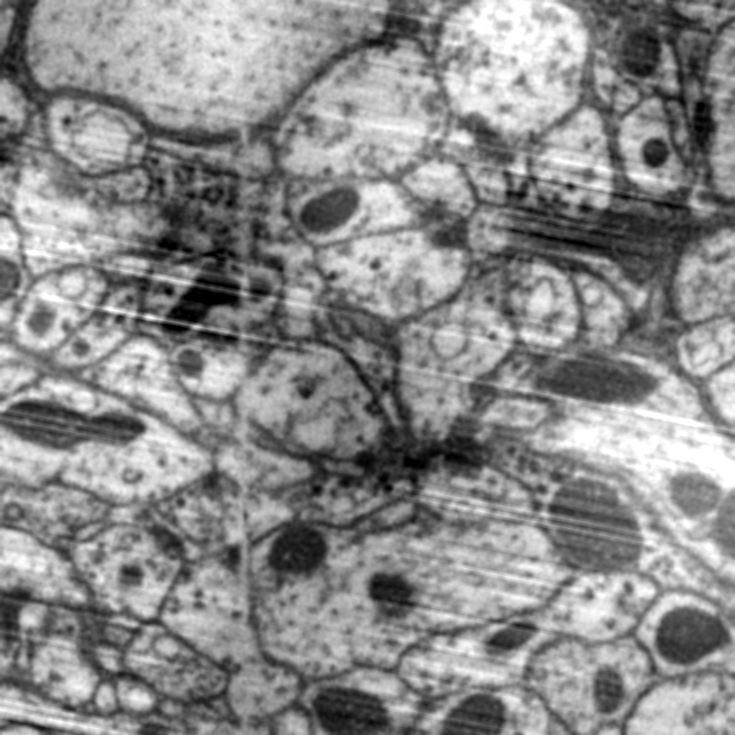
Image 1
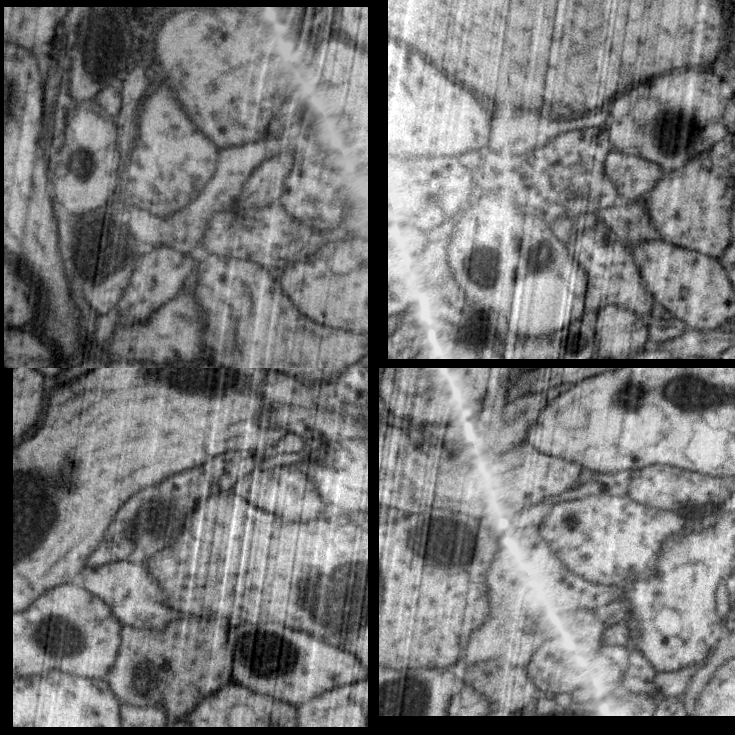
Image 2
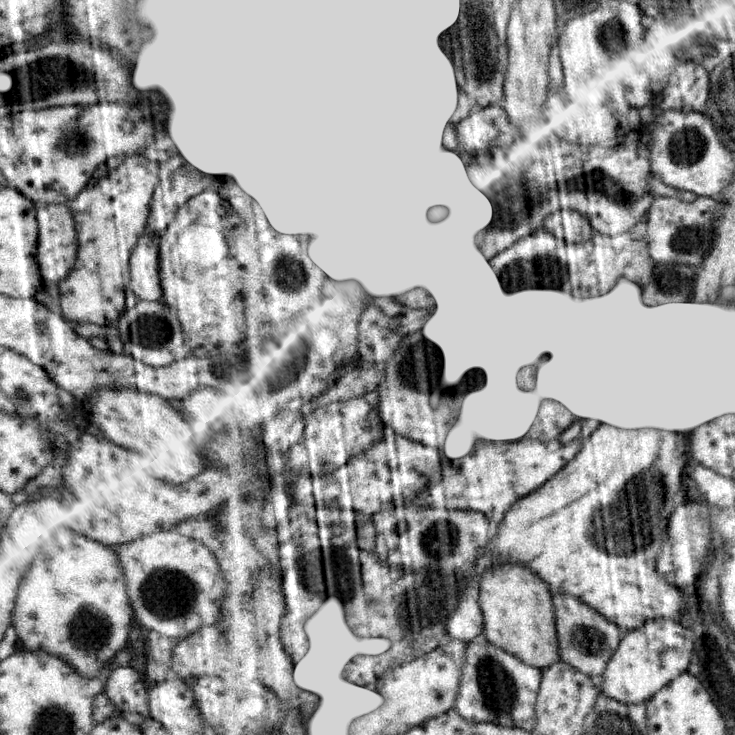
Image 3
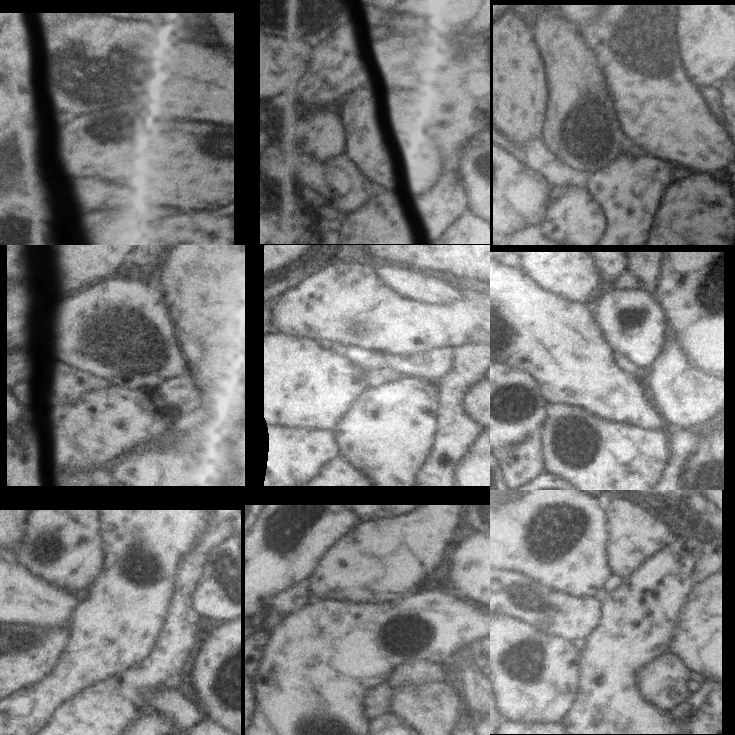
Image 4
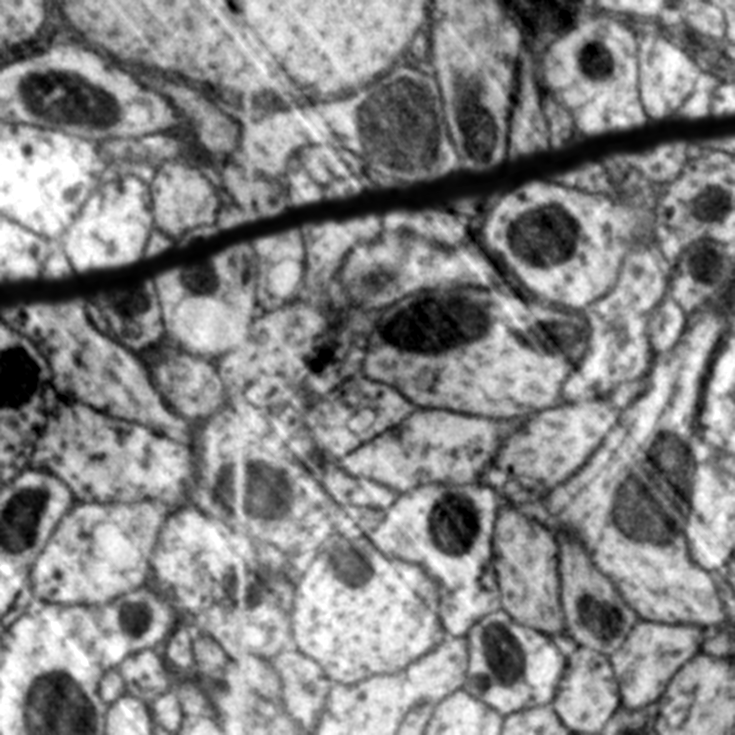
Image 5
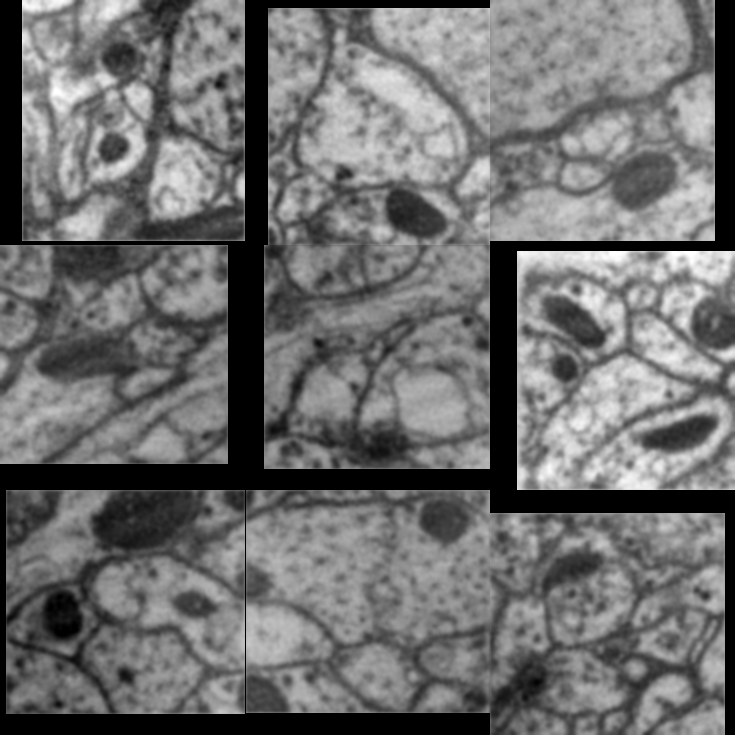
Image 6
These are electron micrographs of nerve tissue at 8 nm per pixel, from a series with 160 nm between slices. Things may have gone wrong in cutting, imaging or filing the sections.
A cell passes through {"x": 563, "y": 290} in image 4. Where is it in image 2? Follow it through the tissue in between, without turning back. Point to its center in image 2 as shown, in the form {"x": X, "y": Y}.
{"x": 694, "y": 208}

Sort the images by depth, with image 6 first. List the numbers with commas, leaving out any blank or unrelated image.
6, 1, 2, 3, 5, 4

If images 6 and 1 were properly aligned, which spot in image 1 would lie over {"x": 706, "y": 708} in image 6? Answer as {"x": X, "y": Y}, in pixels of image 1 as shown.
{"x": 18, "y": 686}

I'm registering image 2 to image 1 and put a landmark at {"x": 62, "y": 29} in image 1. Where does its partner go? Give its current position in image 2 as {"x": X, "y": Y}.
{"x": 689, "y": 12}

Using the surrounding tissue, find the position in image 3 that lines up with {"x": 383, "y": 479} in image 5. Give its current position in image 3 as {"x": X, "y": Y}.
{"x": 377, "y": 502}

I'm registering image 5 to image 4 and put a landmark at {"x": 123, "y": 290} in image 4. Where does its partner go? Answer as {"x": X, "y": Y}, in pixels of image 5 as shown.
{"x": 405, "y": 78}

